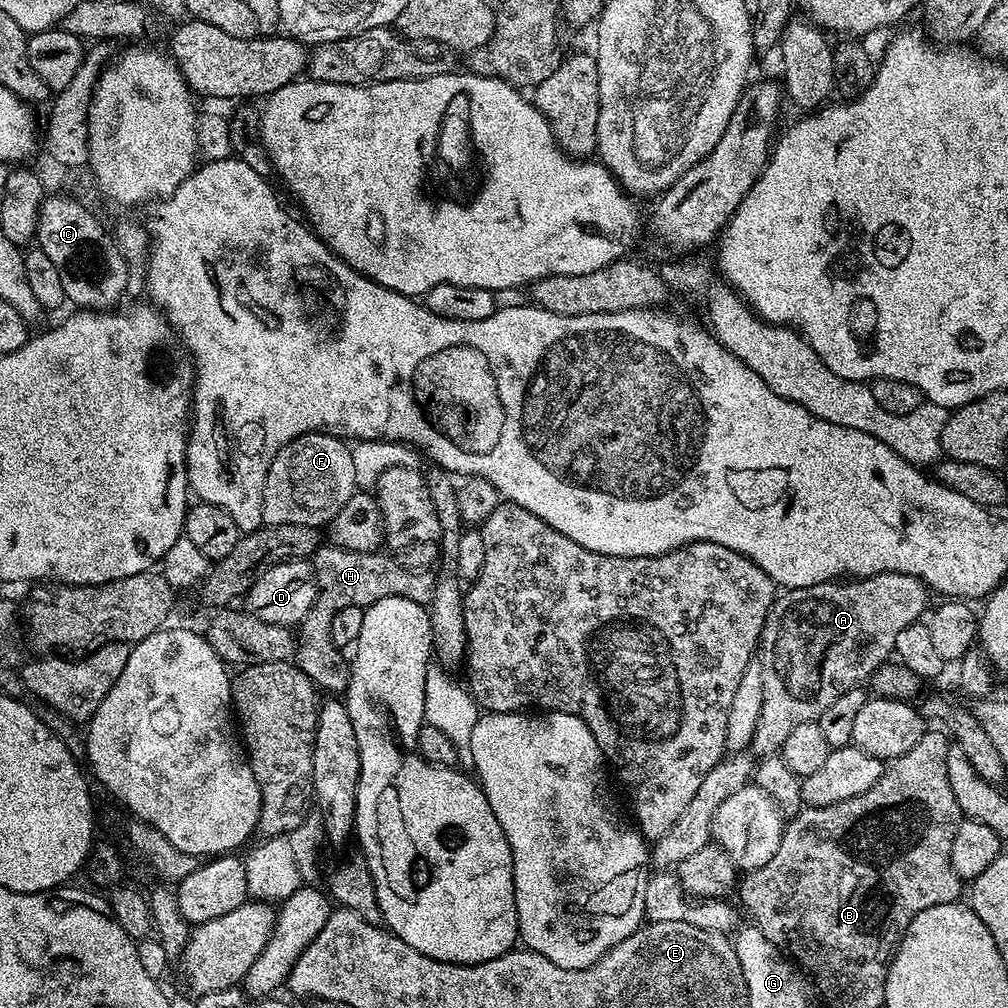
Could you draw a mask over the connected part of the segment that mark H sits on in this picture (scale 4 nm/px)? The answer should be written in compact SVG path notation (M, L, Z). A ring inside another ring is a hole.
M321 546L310 558L316 573L317 594L309 612L295 629L294 664L302 674L306 674L306 678L312 680L321 693L344 694L348 691L349 661L342 649L332 644L330 638L330 622L334 622L334 614L338 614L338 610L346 606L369 608L378 602L378 598L410 598L410 602L425 606L432 603L437 573L432 570L406 570L406 566L402 566L391 555L383 556L382 553L380 550L355 552L335 546Z

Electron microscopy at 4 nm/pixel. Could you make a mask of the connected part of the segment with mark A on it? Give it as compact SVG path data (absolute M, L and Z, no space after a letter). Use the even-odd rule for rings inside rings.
M893 572L856 578L851 582L790 588L777 595L758 645L762 670L762 714L758 714L758 726L750 745L751 755L763 758L779 753L786 738L790 738L790 730L794 730L794 726L807 720L819 721L820 715L843 692L863 685L895 653L898 634L902 634L906 626L917 623L925 615L929 607L928 596L930 589L921 580L910 574Z

